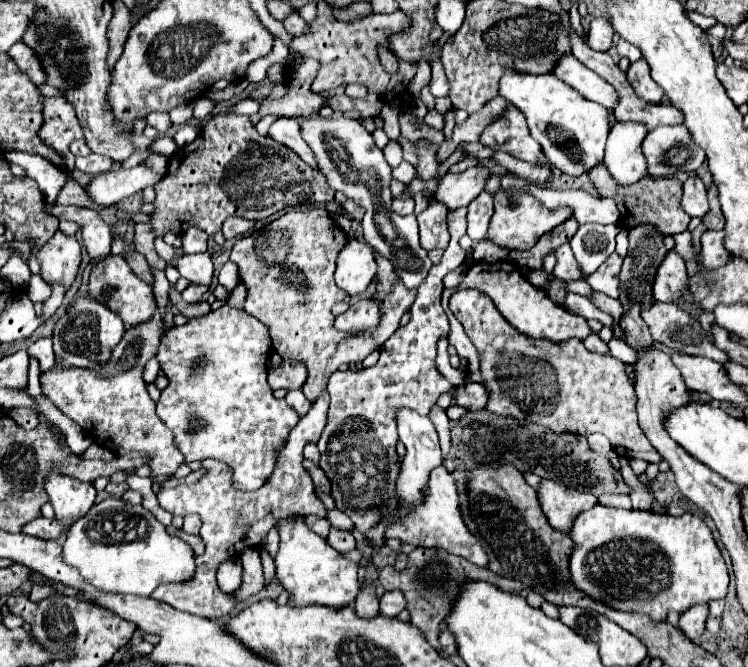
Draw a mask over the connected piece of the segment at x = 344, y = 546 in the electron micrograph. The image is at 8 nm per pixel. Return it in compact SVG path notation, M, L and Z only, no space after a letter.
M331 528L329 536L327 536L327 542L337 550L337 552L349 552L355 548L355 538L351 532L347 530L337 530L337 528Z

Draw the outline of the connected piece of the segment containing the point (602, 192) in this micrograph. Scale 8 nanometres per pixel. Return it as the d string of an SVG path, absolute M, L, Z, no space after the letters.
M599 164L589 172L591 182L595 184L601 198L611 198L619 208L619 224L623 228L635 228L639 224L653 224L661 234L679 234L687 230L689 216L681 210L681 182L677 178L641 178L631 186L621 186L607 172L605 164Z

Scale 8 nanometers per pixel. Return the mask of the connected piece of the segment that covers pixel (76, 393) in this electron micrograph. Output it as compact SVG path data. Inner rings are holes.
M157 312L149 324L139 324L129 328L121 342L111 352L111 358L101 370L73 368L65 364L55 364L51 370L41 374L41 390L49 400L71 420L75 420L99 446L107 448L115 456L125 456L129 452L145 452L151 456L153 476L175 474L181 466L183 456L175 446L173 432L155 414L155 402L151 400L145 382L141 378L145 362L155 356L157 344L161 340L163 320Z

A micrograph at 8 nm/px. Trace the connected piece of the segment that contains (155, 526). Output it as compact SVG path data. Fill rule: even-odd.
M111 496L100 503L94 504L91 508L91 512L87 516L83 516L81 520L77 520L67 532L65 532L65 540L63 540L63 560L71 566L75 566L81 576L93 584L95 588L101 588L103 592L115 592L115 594L135 594L135 596L149 596L159 584L169 584L169 582L187 582L193 578L195 574L195 554L193 554L193 548L183 542L179 536L171 536L167 532L167 528L155 520L155 516L141 508L141 506L124 506L125 503L120 497ZM113 512L113 522L117 518L117 522L121 522L121 512L123 512L123 518L133 518L135 514L139 514L141 518L145 518L149 522L149 532L145 538L135 538L131 542L117 542L117 544L105 544L101 536L105 534L99 534L99 524L103 522L103 518L97 518L97 515Z

